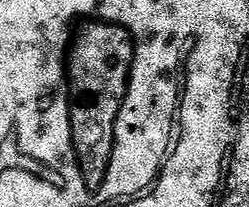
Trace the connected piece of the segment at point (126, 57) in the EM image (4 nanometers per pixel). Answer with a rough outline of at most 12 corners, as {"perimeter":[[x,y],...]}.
{"perimeter":[[84,22],[69,44],[71,144],[98,191],[115,151],[135,44]]}

